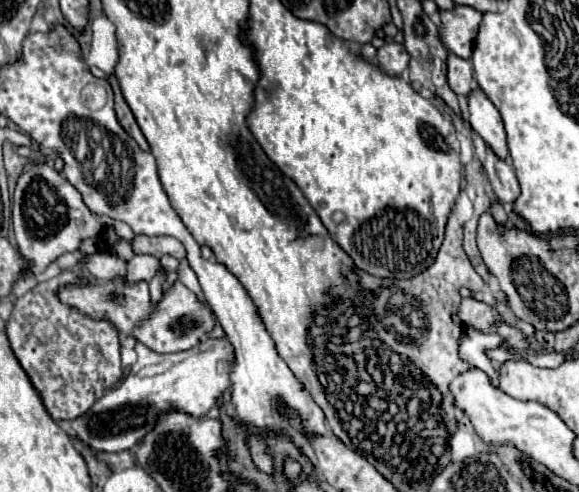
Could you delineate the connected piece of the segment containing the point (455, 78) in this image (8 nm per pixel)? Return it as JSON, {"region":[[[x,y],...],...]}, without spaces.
{"region":[[[453,53],[447,55],[447,81],[449,87],[457,93],[457,95],[465,95],[473,89],[475,85],[475,79],[473,79],[473,73],[471,73],[471,61],[465,61]]]}

